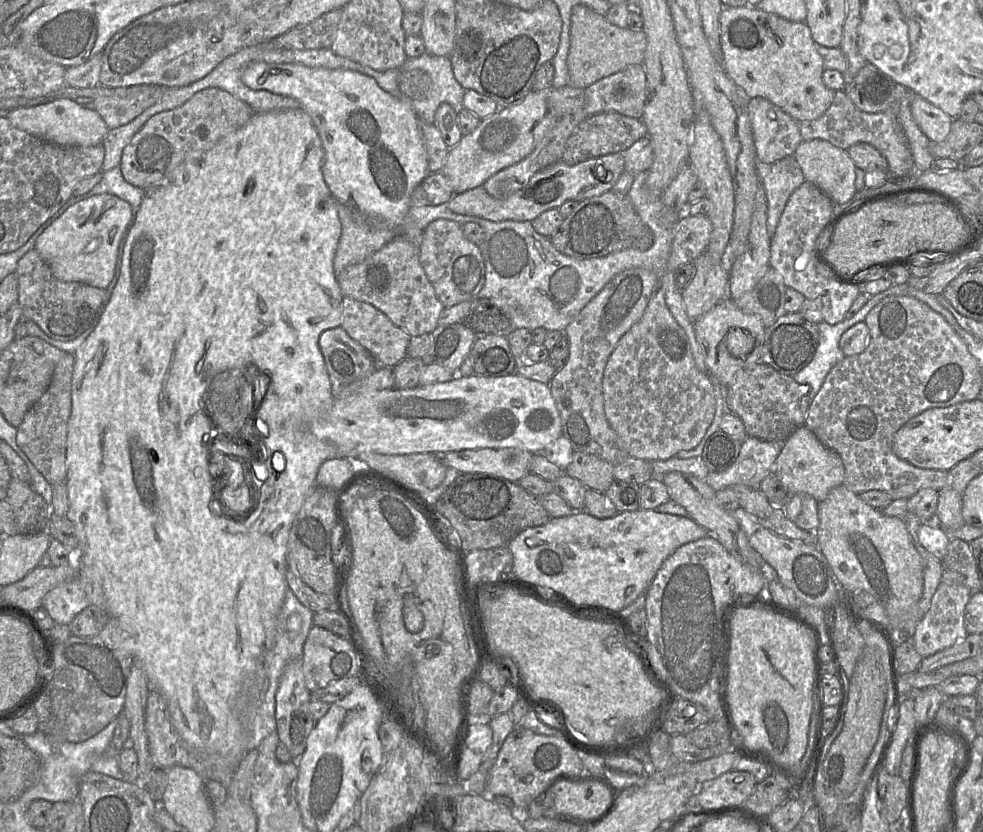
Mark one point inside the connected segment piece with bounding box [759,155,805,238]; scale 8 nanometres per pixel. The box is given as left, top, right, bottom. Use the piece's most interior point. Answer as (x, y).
(781, 178)

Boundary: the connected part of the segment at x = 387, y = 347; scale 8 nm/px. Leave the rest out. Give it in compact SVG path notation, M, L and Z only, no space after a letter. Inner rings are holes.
M343 297L341 327L372 356L378 365L393 368L407 357L407 346L411 336L369 303Z

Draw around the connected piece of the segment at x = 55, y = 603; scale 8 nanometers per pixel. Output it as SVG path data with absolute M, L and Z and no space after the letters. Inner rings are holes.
M78 578L62 583L43 598L42 606L57 624L67 624L90 605Z

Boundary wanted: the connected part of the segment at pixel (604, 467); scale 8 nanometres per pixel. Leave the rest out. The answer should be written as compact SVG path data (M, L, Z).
M573 452L565 474L578 479L588 489L605 492L614 481L613 468L614 465L595 455Z

